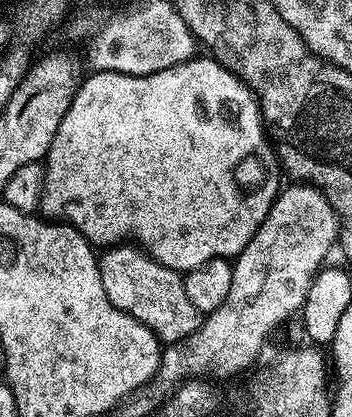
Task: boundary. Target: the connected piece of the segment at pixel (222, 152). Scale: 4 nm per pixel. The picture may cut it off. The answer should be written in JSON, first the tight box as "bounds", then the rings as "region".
{"bounds":[39,58,282,273],"region":[[[193,58],[185,64],[178,64],[168,70],[158,70],[158,74],[131,76],[117,72],[92,72],[80,81],[80,89],[74,94],[62,122],[48,147],[43,161],[44,192],[40,195],[39,211],[49,220],[74,226],[93,246],[115,246],[131,242],[153,256],[154,259],[170,270],[186,273],[194,266],[202,266],[210,258],[235,258],[254,238],[258,226],[266,218],[270,206],[282,187],[282,169],[276,157],[276,149],[265,129],[260,113],[260,104],[240,77],[226,70],[217,60]]]}

